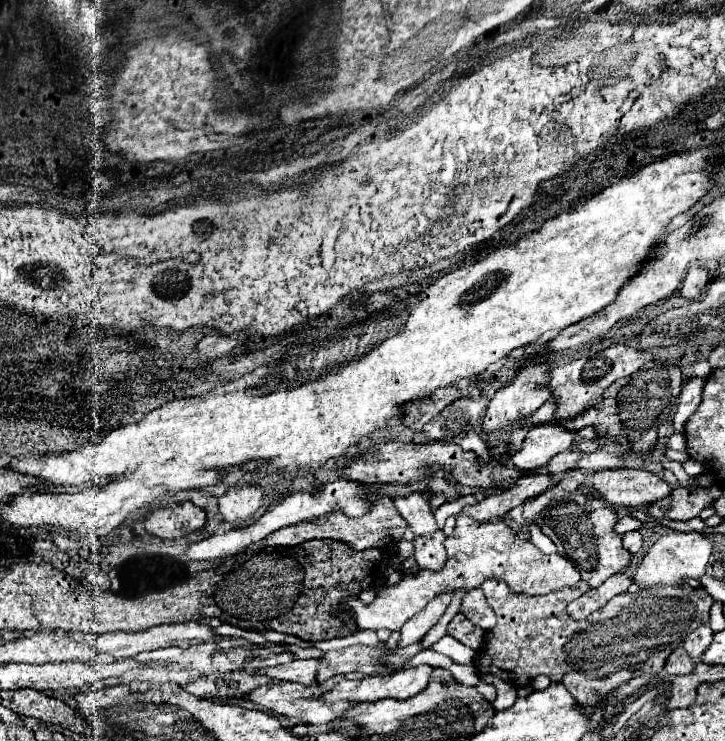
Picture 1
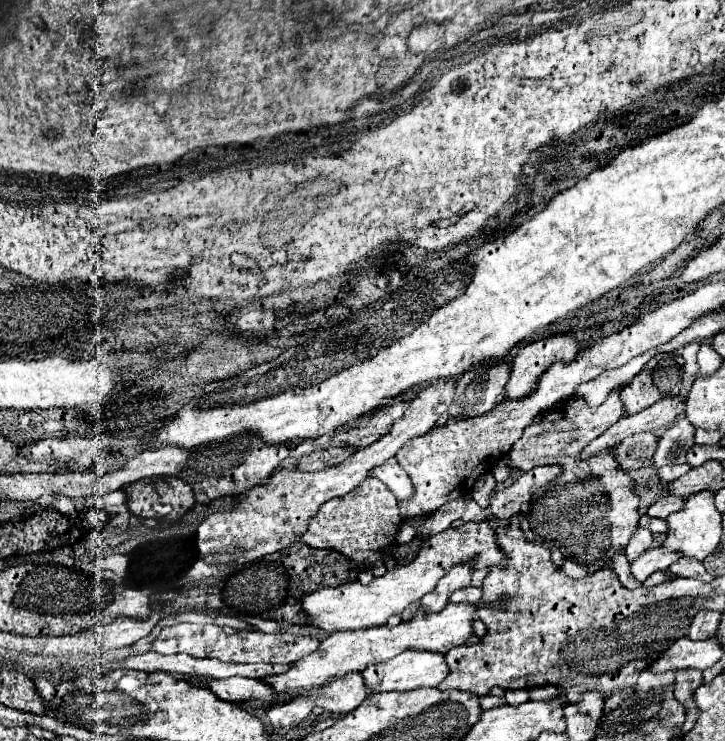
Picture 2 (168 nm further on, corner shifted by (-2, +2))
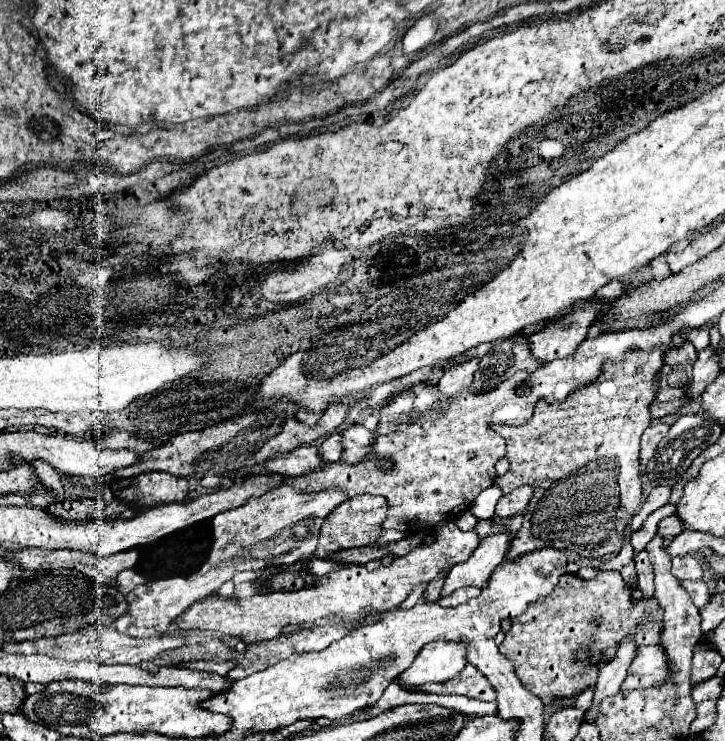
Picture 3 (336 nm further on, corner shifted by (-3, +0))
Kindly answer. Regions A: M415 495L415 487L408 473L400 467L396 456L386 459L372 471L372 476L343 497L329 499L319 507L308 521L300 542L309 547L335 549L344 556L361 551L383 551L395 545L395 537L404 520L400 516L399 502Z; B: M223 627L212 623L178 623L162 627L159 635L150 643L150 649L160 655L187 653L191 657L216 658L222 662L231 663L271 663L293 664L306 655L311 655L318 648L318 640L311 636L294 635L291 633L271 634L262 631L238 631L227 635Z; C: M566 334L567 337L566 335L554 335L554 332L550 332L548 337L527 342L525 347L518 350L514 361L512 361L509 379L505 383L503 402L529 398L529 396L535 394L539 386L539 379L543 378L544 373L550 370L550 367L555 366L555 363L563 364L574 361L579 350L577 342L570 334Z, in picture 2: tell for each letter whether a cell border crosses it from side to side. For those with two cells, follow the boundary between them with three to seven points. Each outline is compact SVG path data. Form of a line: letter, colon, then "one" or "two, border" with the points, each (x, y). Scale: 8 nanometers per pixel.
A: two, border (372, 476), (375, 476), (398, 502)
B: one
C: one

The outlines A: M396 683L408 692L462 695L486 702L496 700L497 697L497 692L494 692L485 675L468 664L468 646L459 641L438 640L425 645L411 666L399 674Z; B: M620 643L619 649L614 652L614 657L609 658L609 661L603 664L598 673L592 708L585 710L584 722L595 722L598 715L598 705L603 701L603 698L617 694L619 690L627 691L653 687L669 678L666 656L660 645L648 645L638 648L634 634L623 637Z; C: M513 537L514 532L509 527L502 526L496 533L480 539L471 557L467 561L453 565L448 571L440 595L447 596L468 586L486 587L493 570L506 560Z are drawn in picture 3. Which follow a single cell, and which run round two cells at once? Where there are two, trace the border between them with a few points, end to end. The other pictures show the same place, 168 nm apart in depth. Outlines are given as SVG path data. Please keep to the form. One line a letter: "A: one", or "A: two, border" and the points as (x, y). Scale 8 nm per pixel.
A: two, border (468, 665), (443, 681), (408, 686), (397, 680)
B: two, border (638, 648), (628, 666), (627, 674), (620, 684), (620, 689)
C: one

